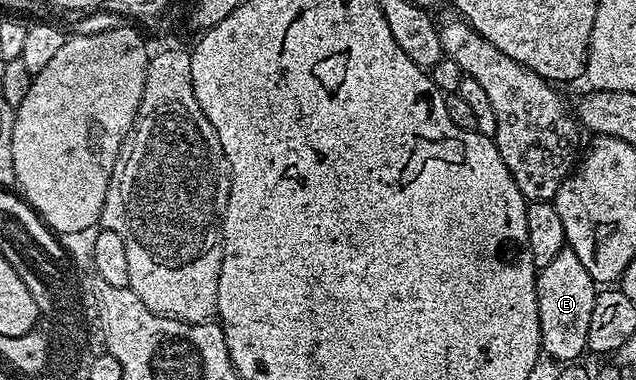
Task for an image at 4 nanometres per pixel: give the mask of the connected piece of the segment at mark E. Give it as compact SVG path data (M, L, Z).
M564 247L548 266L537 269L536 310L540 314L540 338L542 351L558 362L574 362L581 352L587 351L588 321L592 319L592 306L596 295L596 283L588 270L570 247Z

